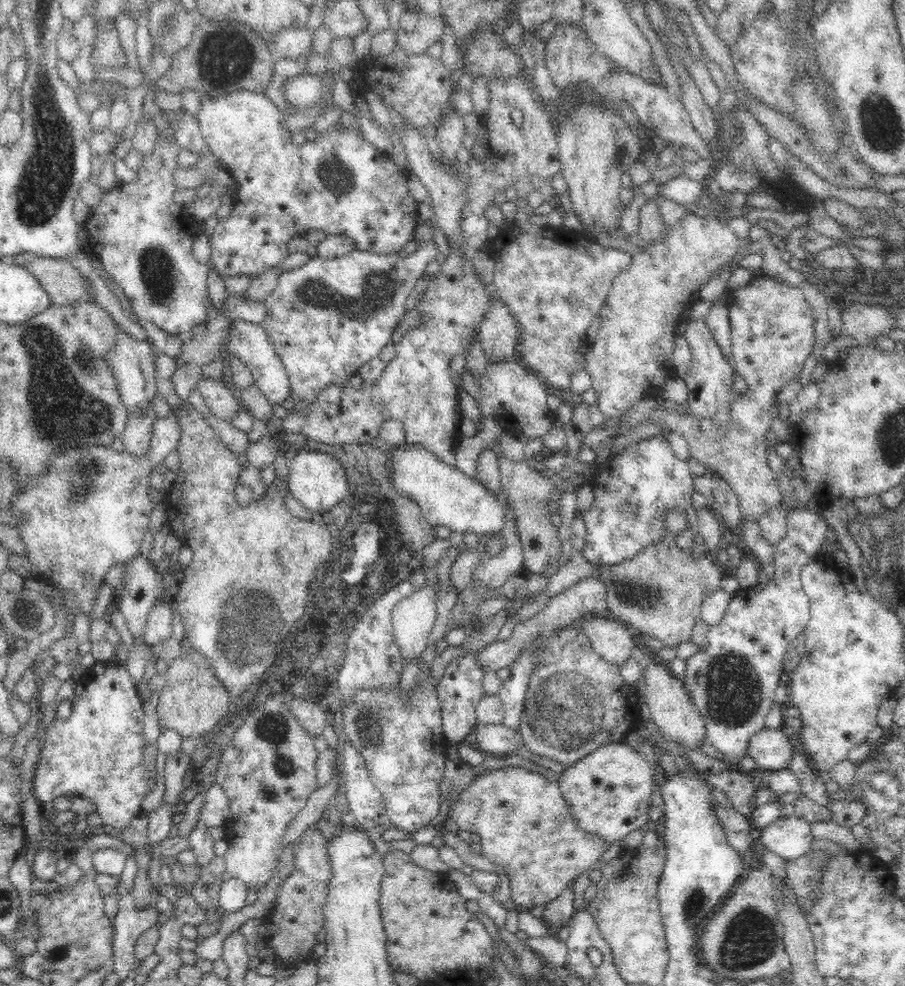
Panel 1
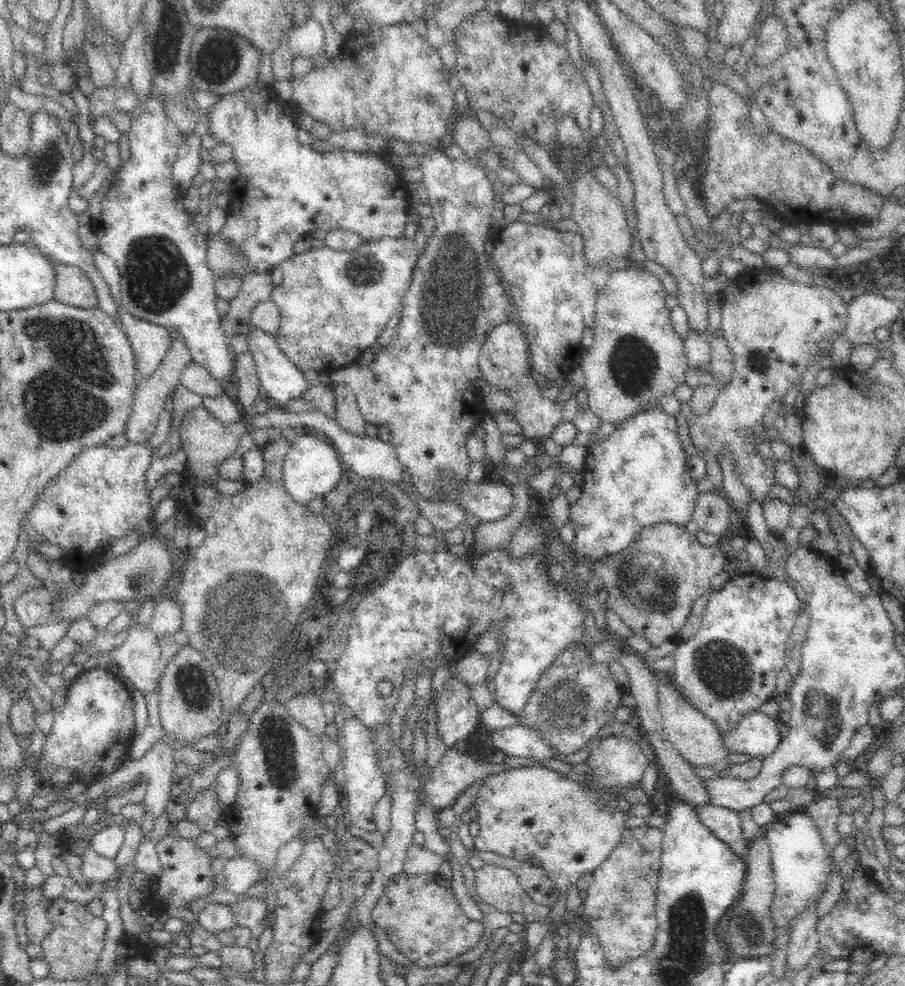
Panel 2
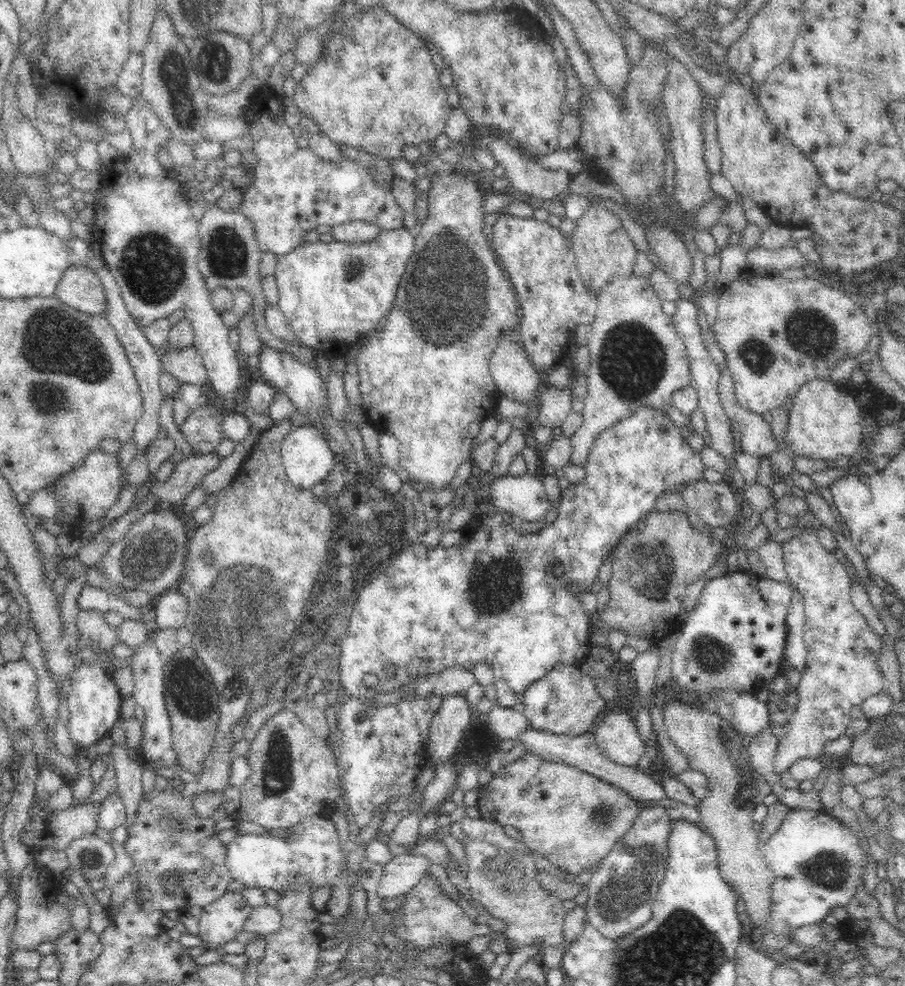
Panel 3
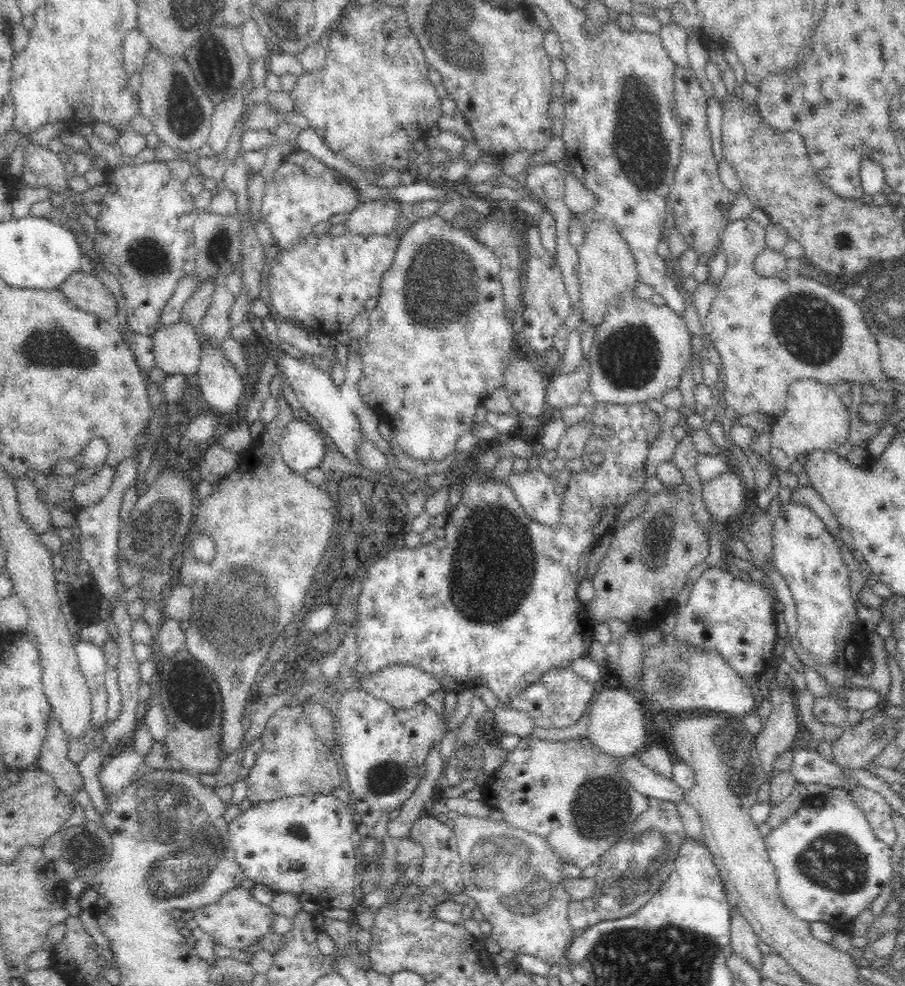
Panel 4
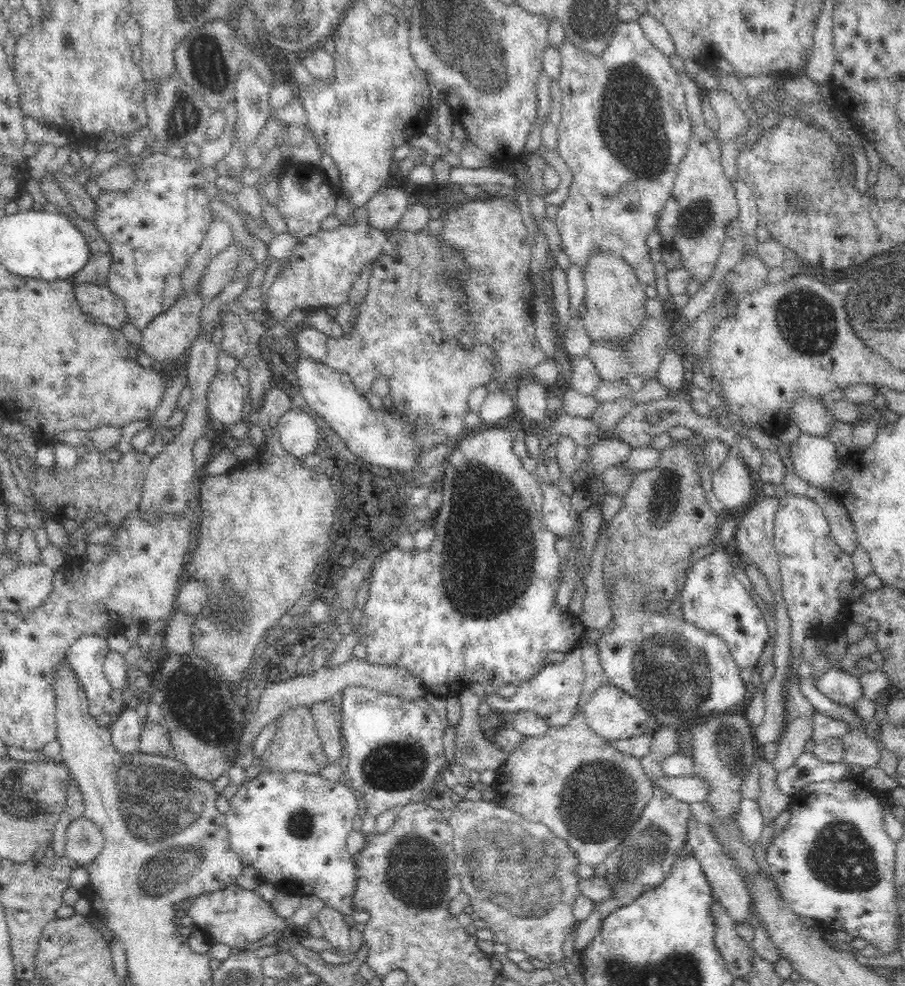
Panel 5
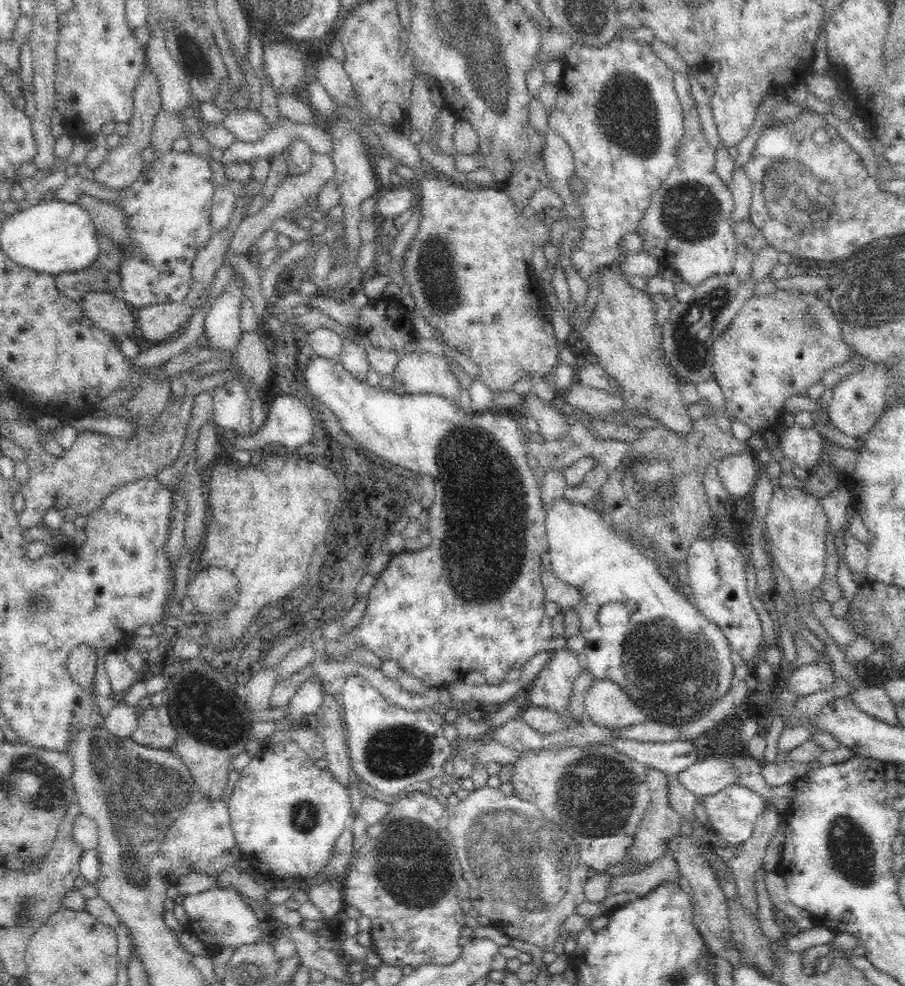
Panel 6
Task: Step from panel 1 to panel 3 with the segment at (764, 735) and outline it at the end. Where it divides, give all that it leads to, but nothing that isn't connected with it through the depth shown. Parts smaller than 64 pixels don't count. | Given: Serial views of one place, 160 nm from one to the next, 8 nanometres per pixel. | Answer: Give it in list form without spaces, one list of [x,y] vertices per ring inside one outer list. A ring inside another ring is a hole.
[[[724,691],[714,698],[714,704],[718,706],[717,713],[722,719],[728,721],[730,725],[736,730],[736,734],[740,737],[746,738],[746,736],[755,739],[756,736],[762,734],[768,727],[772,727],[772,715],[768,710],[767,702],[759,702],[754,694],[740,693],[739,695],[734,691]]]

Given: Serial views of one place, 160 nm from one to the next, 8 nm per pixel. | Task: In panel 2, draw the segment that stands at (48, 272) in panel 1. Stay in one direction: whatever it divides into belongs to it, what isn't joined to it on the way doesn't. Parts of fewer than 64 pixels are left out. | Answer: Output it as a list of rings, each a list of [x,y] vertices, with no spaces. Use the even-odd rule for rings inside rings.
[[[52,263],[53,299],[75,308],[95,308],[97,294],[91,280],[77,266]]]

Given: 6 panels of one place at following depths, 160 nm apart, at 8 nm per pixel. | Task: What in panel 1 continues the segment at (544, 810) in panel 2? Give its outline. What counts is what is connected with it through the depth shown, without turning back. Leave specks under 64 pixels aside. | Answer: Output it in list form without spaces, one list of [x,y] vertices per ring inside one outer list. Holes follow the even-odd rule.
[[[491,768],[484,774],[476,775],[471,784],[461,792],[458,799],[454,800],[451,806],[448,818],[453,822],[456,822],[457,828],[462,836],[478,835],[480,837],[480,845],[482,848],[482,856],[488,858],[490,862],[496,864],[499,868],[505,871],[505,875],[510,880],[511,897],[515,900],[515,905],[519,908],[534,908],[534,906],[542,906],[542,904],[548,904],[554,902],[558,898],[558,895],[571,884],[573,880],[578,878],[580,874],[588,871],[598,861],[598,859],[605,853],[605,842],[596,836],[589,836],[584,832],[579,832],[576,827],[575,821],[569,814],[566,802],[562,797],[559,790],[557,781],[550,781],[544,777],[533,772],[526,772],[523,768]]]

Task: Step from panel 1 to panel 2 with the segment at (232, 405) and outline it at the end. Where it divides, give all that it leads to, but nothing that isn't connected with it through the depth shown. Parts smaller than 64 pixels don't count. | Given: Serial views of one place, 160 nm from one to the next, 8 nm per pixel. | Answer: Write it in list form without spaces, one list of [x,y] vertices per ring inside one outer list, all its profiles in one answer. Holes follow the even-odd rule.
[[[193,362],[183,369],[180,381],[198,397],[216,399],[225,393],[224,381],[212,377],[208,370]]]

